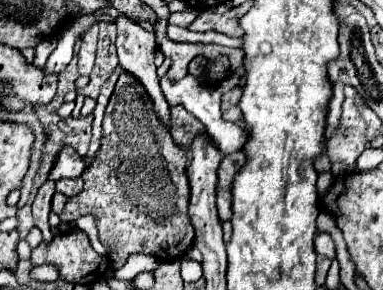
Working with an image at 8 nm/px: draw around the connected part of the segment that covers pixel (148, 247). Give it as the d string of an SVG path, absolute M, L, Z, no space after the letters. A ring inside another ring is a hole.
M122 71L104 113L102 145L94 161L82 175L84 189L76 197L68 199L64 211L60 213L60 219L74 223L84 215L92 215L96 219L102 245L112 249L112 269L120 269L130 253L148 253L158 257L160 261L180 259L186 255L184 251L188 251L194 243L194 227L188 217L190 187L188 177L184 175L186 161L186 149L182 145L176 145L166 125L162 125L158 115L154 115L154 103L148 99L142 83Z

